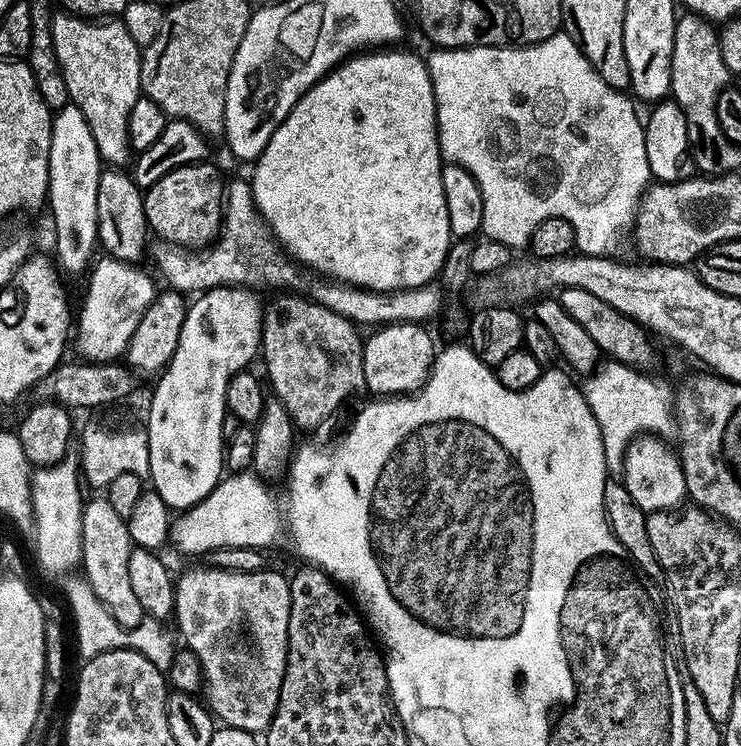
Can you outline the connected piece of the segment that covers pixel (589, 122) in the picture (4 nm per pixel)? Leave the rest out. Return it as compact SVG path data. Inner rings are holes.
M561 30L556 35L546 38L537 44L525 44L523 46L497 46L495 48L436 48L432 50L429 56L426 56L428 73L432 79L434 86L434 98L436 99L436 129L438 130L438 142L440 143L441 157L447 163L457 164L466 170L470 170L470 174L474 174L474 178L478 182L478 186L482 190L482 232L487 239L502 242L507 248L519 250L519 248L527 249L529 247L532 235L534 234L534 226L538 226L538 222L546 222L546 218L566 218L566 222L570 222L570 226L574 226L574 234L576 235L576 248L581 253L588 256L607 256L615 257L616 251L620 248L620 243L624 240L624 235L633 231L636 222L636 208L640 204L640 197L643 196L645 188L648 187L653 179L650 166L647 165L646 158L646 142L644 141L644 124L642 116L636 113L637 105L621 89L611 88L606 81L598 75L598 70L594 70L594 66L590 66L590 62L585 58L584 52L580 49L579 43L567 32Z

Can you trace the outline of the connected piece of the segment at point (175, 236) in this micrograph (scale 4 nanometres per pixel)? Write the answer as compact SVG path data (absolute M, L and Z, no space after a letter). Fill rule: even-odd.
M209 162L170 170L144 192L148 227L161 241L189 250L203 250L220 235L224 220L226 180Z

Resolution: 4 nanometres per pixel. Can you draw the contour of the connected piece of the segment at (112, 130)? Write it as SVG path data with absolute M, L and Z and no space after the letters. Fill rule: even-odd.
M63 10L57 11L52 18L52 37L54 38L54 54L58 58L58 66L62 70L62 78L66 82L66 90L68 91L68 99L73 104L77 104L82 110L82 114L86 118L86 122L90 126L90 134L94 134L94 146L98 146L98 154L101 161L108 166L124 166L128 156L133 155L130 146L130 138L128 137L128 123L130 122L130 110L134 106L134 102L142 99L140 91L140 57L142 55L141 45L134 42L134 38L130 38L130 30L126 30L126 26L119 19L109 18L103 22L99 20L85 20L83 16L74 16L71 12Z

